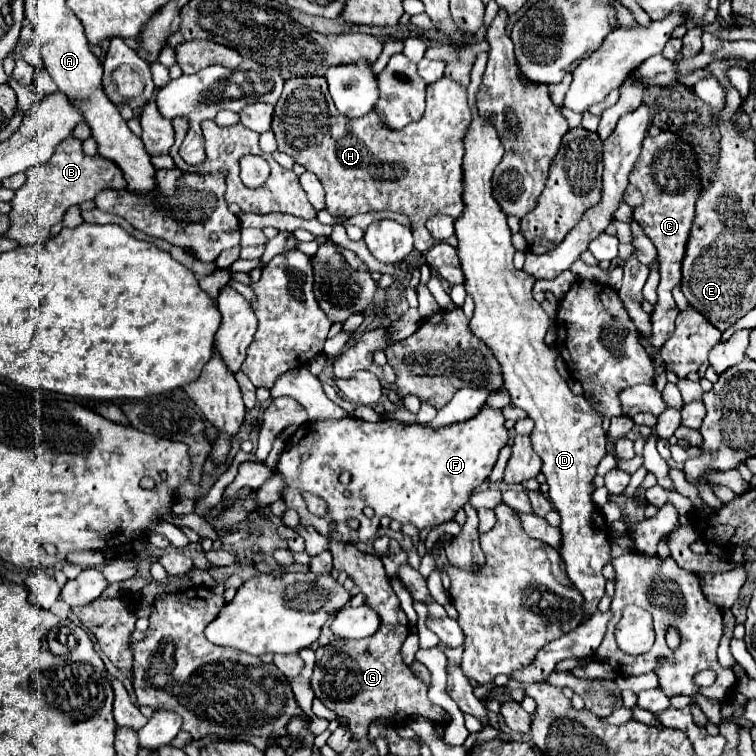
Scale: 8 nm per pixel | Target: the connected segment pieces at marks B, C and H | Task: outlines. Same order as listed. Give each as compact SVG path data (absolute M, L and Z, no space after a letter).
M66 138L66 142L60 142L54 150L54 156L40 166L34 166L26 172L26 182L22 188L16 190L10 206L10 230L2 238L16 240L18 244L40 244L50 238L50 228L62 220L64 212L80 202L94 200L94 194L98 190L122 190L126 188L126 180L122 176L122 170L102 158L102 156L86 156L80 148L80 140Z
M662 130L658 136L646 136L642 152L630 172L630 184L638 188L644 198L644 202L634 208L632 216L654 242L660 256L660 286L658 304L652 312L652 338L640 338L652 358L674 332L676 316L680 314L672 290L682 284L682 254L686 254L686 240L690 240L690 226L694 222L694 206L698 202L698 194L702 194L700 166L694 148L680 134L670 130Z
M290 78L274 108L272 130L276 134L278 150L286 152L296 164L302 164L320 178L326 192L326 210L332 216L350 218L354 214L380 210L404 214L410 218L414 248L426 252L432 246L432 236L424 226L426 220L434 214L458 216L462 212L462 136L470 122L470 108L466 102L466 88L458 82L440 78L430 84L426 90L426 112L422 120L402 130L386 128L376 112L368 112L354 120L342 116L328 94L326 78Z

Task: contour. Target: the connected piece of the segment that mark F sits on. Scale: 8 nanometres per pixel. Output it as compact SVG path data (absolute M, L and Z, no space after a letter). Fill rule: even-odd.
M484 406L474 418L452 424L446 428L430 428L422 424L402 424L396 420L380 420L380 422L366 422L360 418L340 418L340 420L320 420L320 422L306 422L302 424L290 440L286 440L286 450L280 454L280 460L276 464L276 472L282 474L286 488L282 490L282 500L288 510L296 510L300 516L300 526L314 526L318 534L342 540L346 544L358 544L358 542L370 542L376 540L380 530L380 518L390 516L392 520L398 520L400 524L412 524L418 530L438 526L446 520L450 520L472 494L474 488L478 488L488 474L492 472L500 448L504 448L508 442L508 430L504 428L504 416L500 410L492 410ZM300 456L308 456L306 462L300 462ZM348 470L352 474L350 484L340 482L340 472ZM302 492L310 492L314 496L320 496L326 502L326 514L314 516L308 510L308 504L302 496ZM370 506L374 510L374 518L364 516L364 508ZM356 518L360 522L358 530L352 530L348 526L348 520ZM336 520L338 528L330 530L328 522Z

